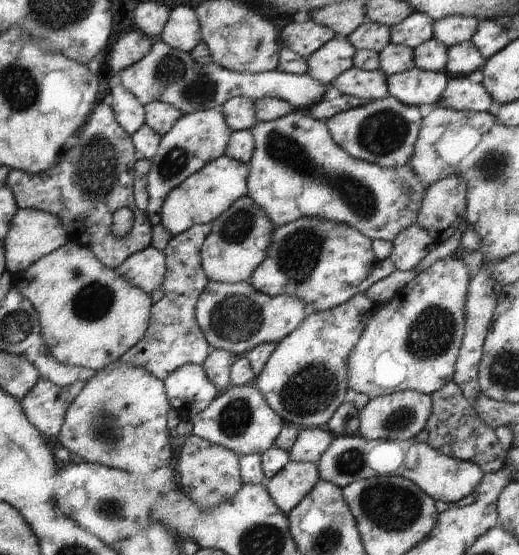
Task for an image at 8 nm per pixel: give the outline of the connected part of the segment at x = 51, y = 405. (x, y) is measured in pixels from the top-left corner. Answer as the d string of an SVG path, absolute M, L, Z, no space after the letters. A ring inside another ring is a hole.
M39 376L37 384L20 399L26 418L45 436L58 436L67 408L81 392L87 380L75 381L65 388Z

